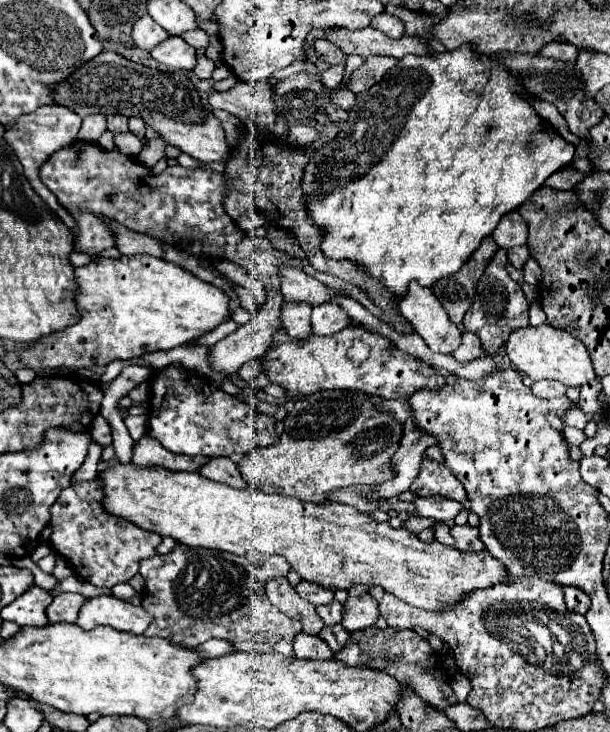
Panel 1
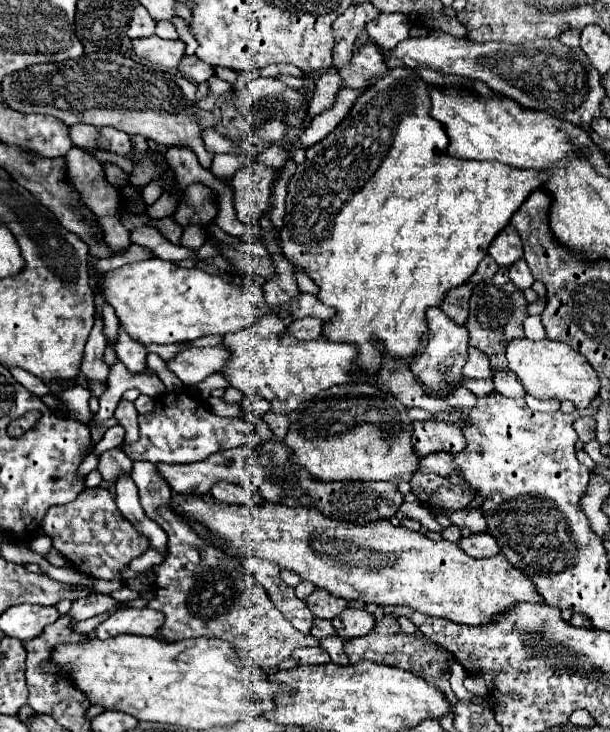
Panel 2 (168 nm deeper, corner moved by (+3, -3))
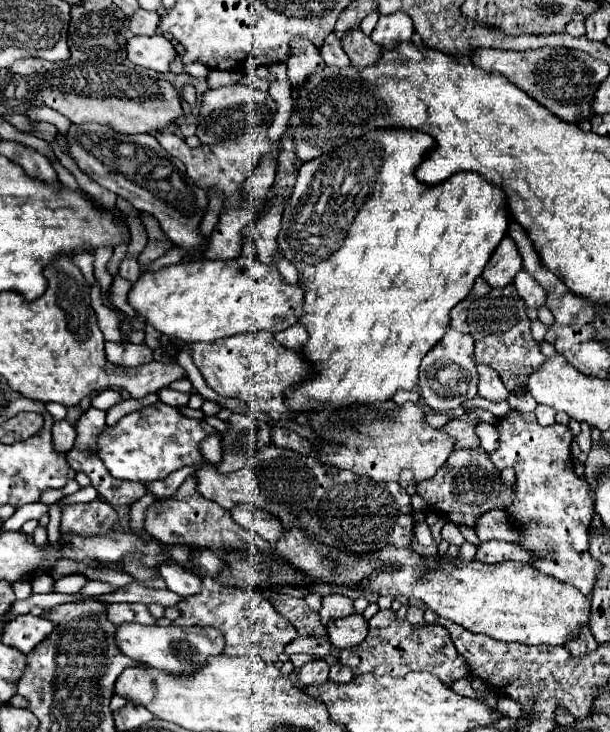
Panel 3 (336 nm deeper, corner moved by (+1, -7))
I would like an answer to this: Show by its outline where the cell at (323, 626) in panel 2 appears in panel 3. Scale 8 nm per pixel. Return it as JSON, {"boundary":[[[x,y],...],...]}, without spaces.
{"boundary":[[[297,637],[289,643],[289,653],[307,653],[307,655],[319,655],[325,657],[331,653],[331,647],[321,637]]]}

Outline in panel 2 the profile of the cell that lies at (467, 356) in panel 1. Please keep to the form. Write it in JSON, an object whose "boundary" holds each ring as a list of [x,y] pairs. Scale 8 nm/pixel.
{"boundary":[[[469,347],[469,355],[463,365],[463,377],[467,379],[489,379],[491,377],[489,359],[487,355],[483,355],[483,351]]]}

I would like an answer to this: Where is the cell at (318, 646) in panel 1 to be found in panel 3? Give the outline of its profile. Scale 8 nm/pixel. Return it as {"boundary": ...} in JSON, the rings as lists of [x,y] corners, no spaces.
{"boundary":[[[323,659],[311,661],[307,665],[301,667],[301,671],[297,673],[297,681],[301,687],[311,687],[311,685],[323,685],[327,681],[329,675],[329,665]]]}

